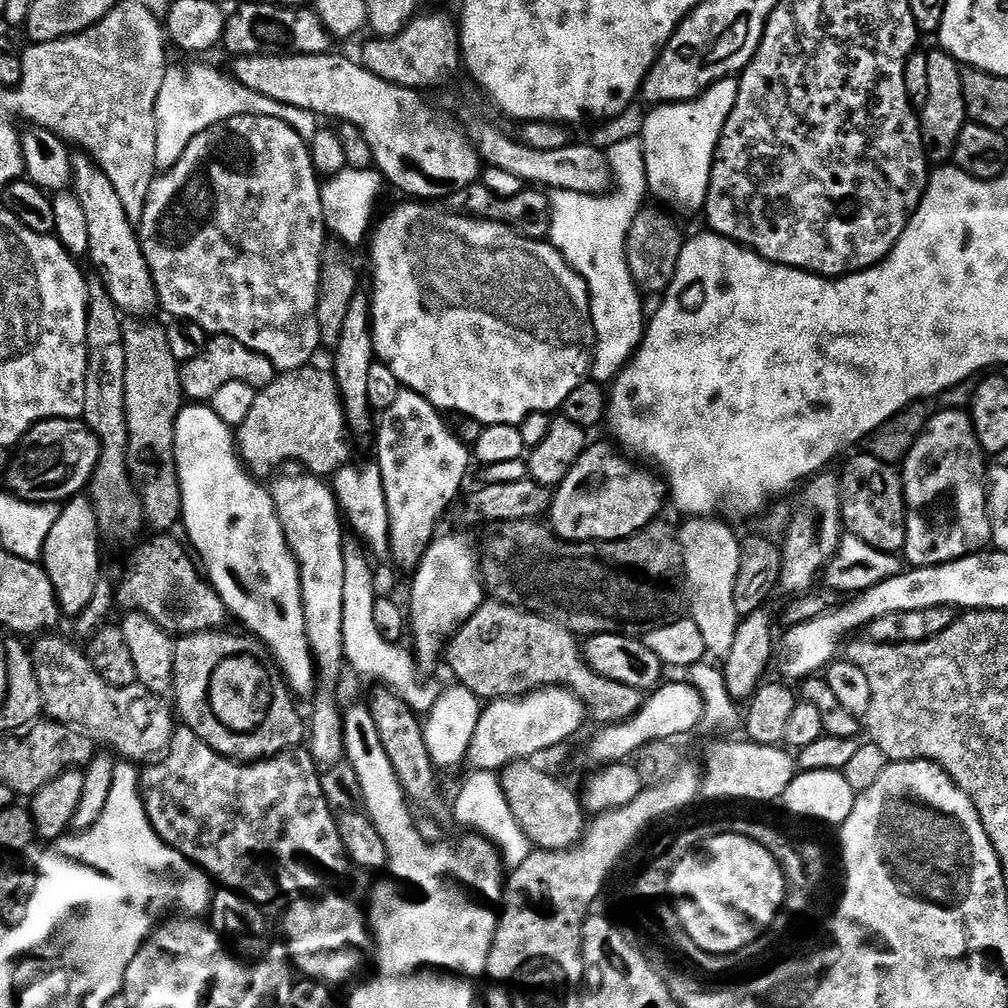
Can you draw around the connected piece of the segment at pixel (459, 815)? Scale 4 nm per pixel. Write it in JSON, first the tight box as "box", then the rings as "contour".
{"box":[452,772,534,869],"contour":[[[472,772],[468,775],[470,776],[452,804],[452,815],[455,823],[472,827],[469,829],[480,833],[485,839],[495,844],[500,850],[501,859],[509,869],[517,868],[534,850],[534,845],[524,832],[505,796],[501,779],[494,774]]]}

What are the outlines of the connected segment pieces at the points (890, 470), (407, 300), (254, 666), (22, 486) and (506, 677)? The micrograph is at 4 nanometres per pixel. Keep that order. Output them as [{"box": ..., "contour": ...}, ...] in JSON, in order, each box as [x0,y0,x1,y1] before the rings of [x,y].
[{"box":[842,454,908,553],"contour":[[[867,454],[856,456],[842,471],[844,527],[883,552],[899,553],[906,542],[908,510],[904,505],[904,478],[893,465]]]},{"box":[370,202,596,426],"contour":[[[404,202],[408,204],[400,204],[396,208],[396,213],[385,222],[380,228],[380,233],[376,237],[371,237],[372,242],[372,264],[376,267],[376,293],[372,296],[372,316],[370,315],[370,323],[374,329],[374,343],[376,346],[376,356],[378,360],[385,364],[396,376],[398,382],[405,389],[417,392],[422,398],[428,399],[434,407],[443,410],[445,413],[461,412],[464,416],[469,416],[472,420],[477,420],[480,426],[487,426],[492,424],[510,424],[519,426],[523,423],[528,415],[538,414],[539,412],[546,412],[549,414],[555,413],[556,410],[563,409],[567,402],[576,390],[578,390],[587,380],[588,371],[592,368],[592,358],[594,359],[594,349],[596,346],[595,326],[592,321],[591,314],[591,299],[588,297],[588,283],[583,280],[578,273],[576,273],[570,265],[566,262],[566,258],[560,253],[551,242],[547,239],[531,240],[530,237],[525,236],[516,231],[514,228],[509,228],[507,224],[495,224],[492,220],[477,220],[469,218],[463,214],[457,214],[451,210],[443,210],[439,212],[439,207],[429,206],[424,202]]]},{"box":[206,655,290,734],"contour":[[[251,655],[232,657],[221,662],[218,668],[214,670],[214,674],[212,674],[206,702],[208,707],[210,706],[215,718],[220,722],[219,725],[231,733],[248,734],[254,731],[270,713],[270,709],[279,703],[278,699],[290,694],[287,681],[283,677],[278,676],[274,680],[271,674],[254,659],[256,658]]]},{"box":[6,419,100,504],"contour":[[[83,419],[44,420],[32,427],[26,437],[27,443],[36,444],[20,461],[9,467],[6,477],[7,491],[20,500],[29,500],[35,504],[60,504],[74,496],[79,496],[92,483],[92,475],[100,461],[100,439],[88,428]]]},{"box":[446,602,646,726],"contour":[[[485,602],[485,604],[483,604],[481,606],[481,608],[479,608],[478,611],[475,612],[475,614],[470,619],[465,621],[465,623],[463,625],[461,625],[461,627],[458,628],[455,633],[453,633],[453,635],[451,636],[451,639],[448,641],[447,647],[446,647],[446,662],[447,662],[447,658],[448,658],[449,670],[452,671],[453,674],[456,675],[458,679],[460,679],[460,680],[457,680],[459,687],[470,689],[473,692],[473,694],[475,694],[475,696],[480,697],[481,701],[491,702],[493,700],[505,700],[505,698],[508,696],[524,696],[527,694],[527,692],[535,692],[536,689],[538,689],[538,688],[568,688],[568,689],[570,689],[570,691],[572,691],[572,693],[574,695],[576,695],[576,697],[578,699],[580,699],[584,703],[584,707],[587,708],[587,710],[588,710],[588,714],[589,714],[591,723],[593,723],[593,722],[596,723],[596,726],[607,726],[609,724],[621,724],[622,722],[626,722],[634,714],[638,714],[638,710],[640,709],[640,707],[642,707],[642,705],[644,705],[644,702],[646,699],[645,693],[643,691],[641,691],[641,689],[635,688],[634,686],[626,686],[622,682],[614,682],[610,678],[606,678],[602,674],[598,674],[597,672],[595,672],[593,670],[593,668],[589,666],[588,661],[584,659],[584,657],[582,655],[581,641],[578,639],[575,632],[570,631],[570,629],[568,629],[568,628],[563,628],[563,626],[561,626],[561,624],[559,624],[558,622],[554,622],[553,620],[548,620],[546,617],[539,616],[538,614],[534,614],[533,612],[525,612],[524,609],[516,608],[512,604],[501,604],[499,602]]]}]

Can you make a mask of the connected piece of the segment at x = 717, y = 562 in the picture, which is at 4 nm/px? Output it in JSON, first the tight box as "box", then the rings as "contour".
{"box":[679,517,742,658],"contour":[[[689,517],[679,527],[685,576],[688,579],[691,617],[702,631],[708,652],[726,658],[734,646],[742,615],[736,608],[735,590],[739,577],[742,545],[735,532],[715,517]]]}

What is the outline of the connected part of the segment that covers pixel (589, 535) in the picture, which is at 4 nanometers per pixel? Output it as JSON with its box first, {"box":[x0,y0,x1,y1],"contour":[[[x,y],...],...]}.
{"box":[550,444,664,544],"contour":[[[604,444],[585,447],[578,462],[559,481],[560,489],[551,497],[550,527],[560,539],[574,544],[625,540],[659,517],[664,500],[655,478],[624,460],[616,461],[617,449],[612,448]]]}

